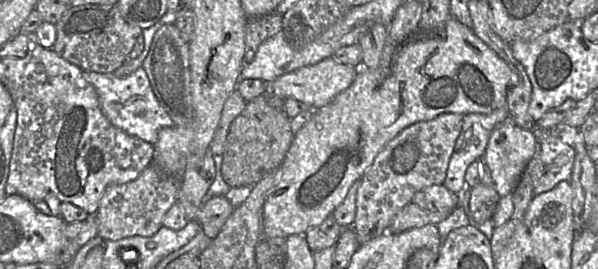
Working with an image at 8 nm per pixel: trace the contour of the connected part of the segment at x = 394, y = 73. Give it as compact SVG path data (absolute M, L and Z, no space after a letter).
M449 17L449 19L446 20L442 29L439 29L437 32L428 37L411 37L401 44L386 41L379 65L376 68L360 68L351 85L335 96L329 104L316 110L313 118L294 134L292 143L279 166L280 178L272 187L263 203L262 235L267 237L285 238L295 234L304 235L308 229L321 224L328 215L332 214L336 207L342 203L350 187L356 181L361 179L363 174L373 163L376 155L381 151L386 143L394 138L404 128L417 122L431 120L443 113L490 114L496 109L506 105L508 91L512 87L515 87L518 83L519 76L510 68L508 63L506 63L491 48L489 48L470 27L452 17Z

